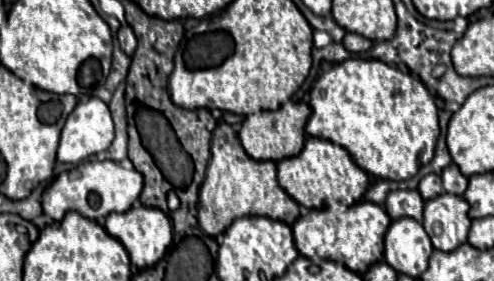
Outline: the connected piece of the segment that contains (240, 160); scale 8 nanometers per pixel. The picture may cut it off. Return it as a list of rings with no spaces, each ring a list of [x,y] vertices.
[[[219,123],[213,133],[211,159],[209,159],[205,181],[201,185],[201,193],[199,193],[197,219],[201,229],[207,235],[215,237],[223,233],[233,223],[233,219],[247,217],[247,215],[269,217],[269,219],[293,225],[295,219],[299,217],[299,205],[279,187],[277,165],[273,161],[251,159],[243,151],[235,129],[227,123]]]

